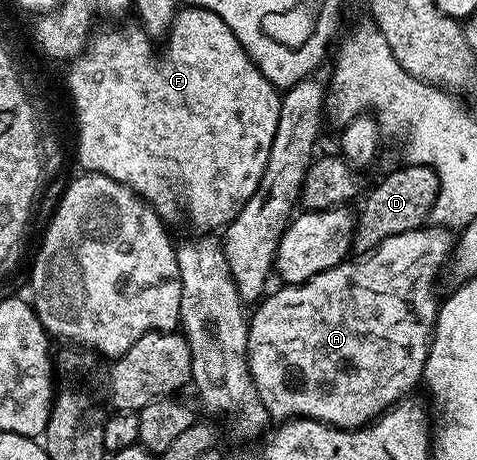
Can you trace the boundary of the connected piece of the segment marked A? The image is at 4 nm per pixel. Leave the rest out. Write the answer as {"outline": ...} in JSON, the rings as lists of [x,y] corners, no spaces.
{"outline":[[[434,224],[424,225],[417,230],[401,232],[397,236],[389,236],[376,250],[366,256],[356,257],[356,262],[344,260],[339,266],[329,268],[307,282],[296,286],[280,285],[276,294],[268,293],[254,307],[247,327],[247,367],[251,373],[253,384],[261,396],[261,404],[265,404],[268,415],[275,420],[290,420],[292,418],[312,418],[330,426],[339,426],[343,430],[358,430],[368,422],[374,422],[379,415],[384,414],[390,406],[408,397],[411,390],[423,381],[423,369],[431,340],[435,332],[435,317],[439,315],[440,299],[435,299],[435,285],[439,282],[439,273],[445,270],[453,254],[452,231]]]}

